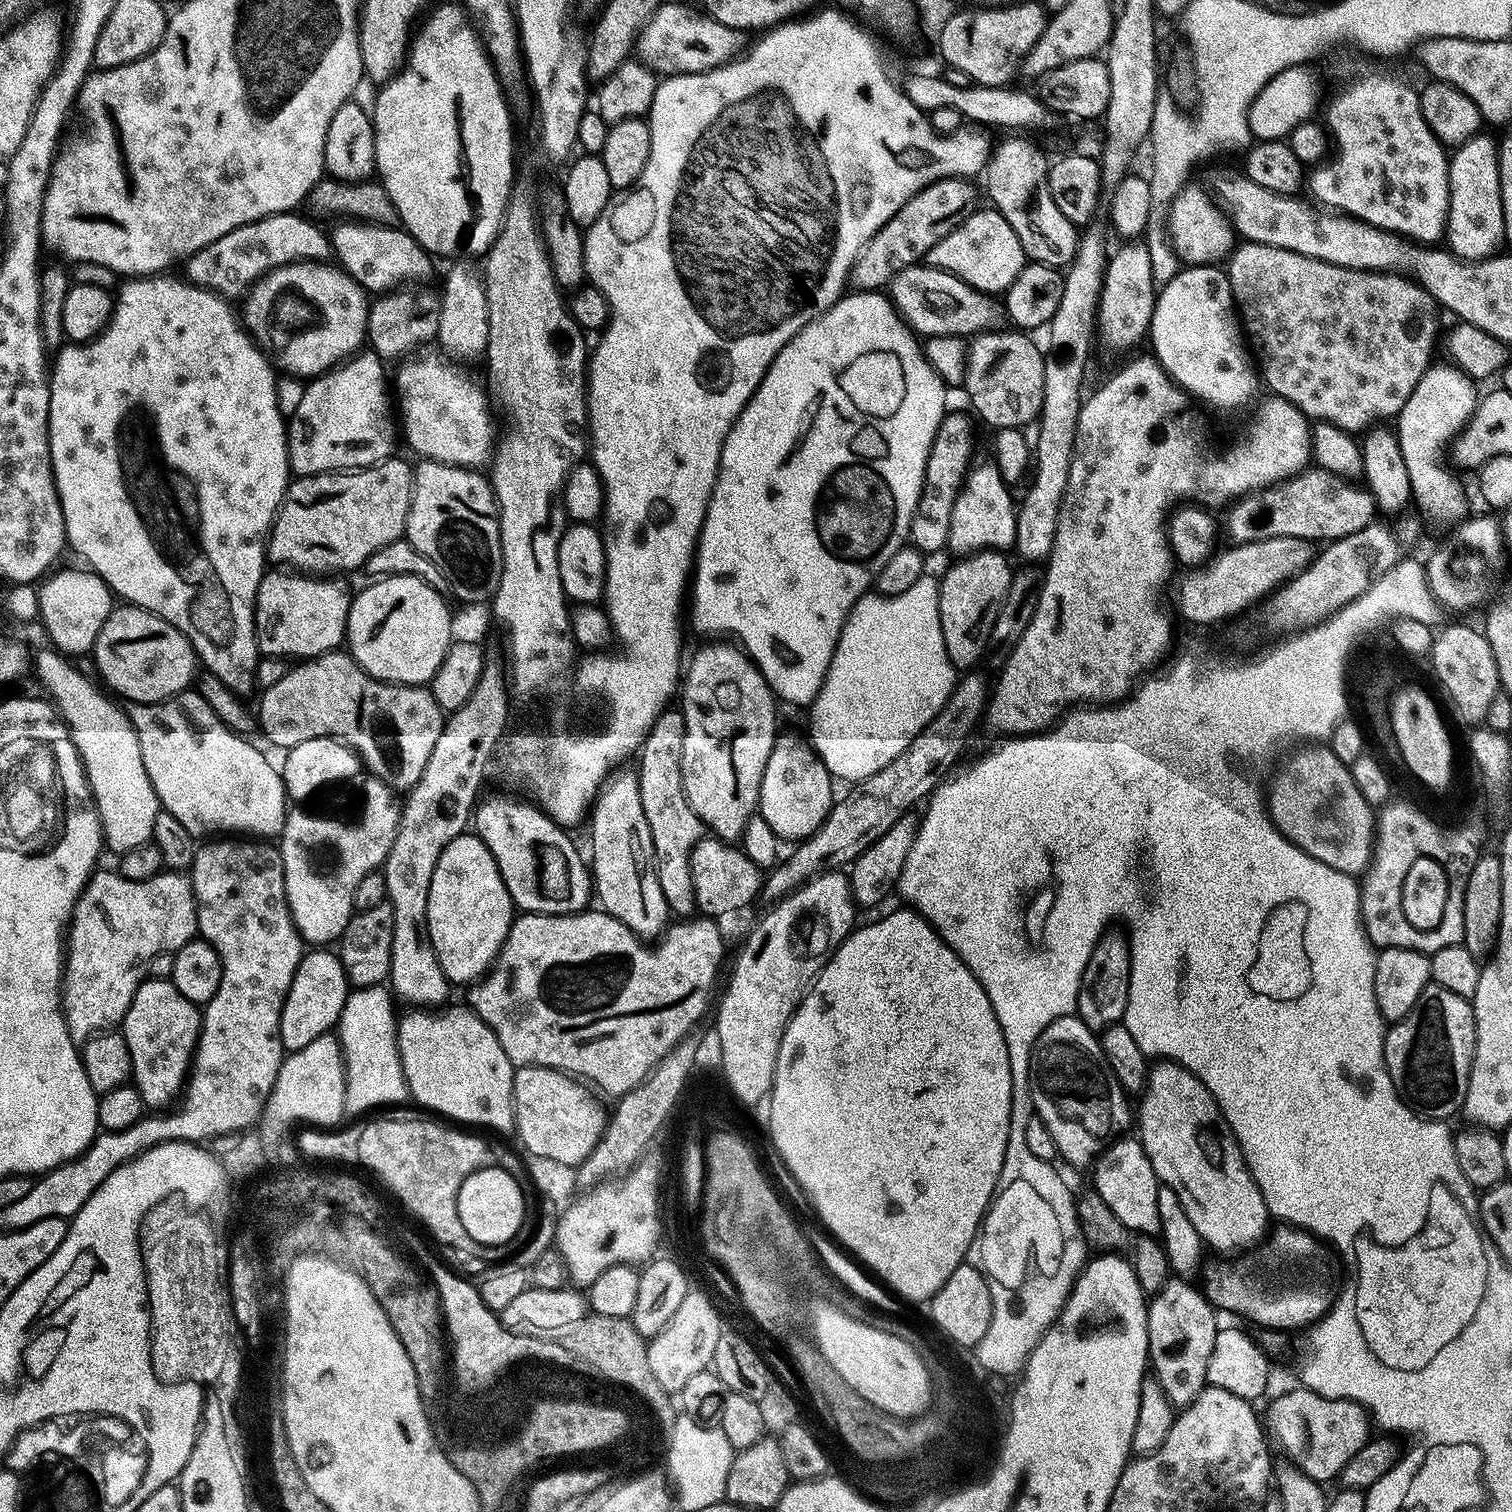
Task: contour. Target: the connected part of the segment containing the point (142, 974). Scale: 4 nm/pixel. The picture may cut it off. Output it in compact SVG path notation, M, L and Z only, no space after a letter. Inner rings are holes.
M164 870L159 875L152 876L148 880L131 880L125 874L116 872L97 871L84 887L84 893L76 902L76 909L72 912L72 919L66 929L66 959L64 961L64 975L62 977L62 1007L64 1009L64 1020L68 1023L68 1033L72 1041L78 1046L83 1046L92 1036L99 1036L102 1032L115 1029L123 1025L126 1010L130 1010L130 1002L138 990L138 986L144 983L149 975L148 963L155 956L160 956L163 952L175 954L182 946L186 946L190 941L197 939L198 929L196 927L196 895L192 891L192 881L187 875L179 876L176 870Z

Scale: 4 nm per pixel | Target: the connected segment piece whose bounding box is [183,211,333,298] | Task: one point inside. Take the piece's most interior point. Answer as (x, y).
(234, 263)

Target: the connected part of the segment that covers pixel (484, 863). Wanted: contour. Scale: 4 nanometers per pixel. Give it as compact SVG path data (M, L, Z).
M465 834L451 840L440 855L438 866L434 868L434 878L430 880L430 898L426 902L430 942L448 981L463 986L479 981L496 963L500 947L506 942L512 928L513 919L514 905L494 862L494 854L490 854L488 847L475 834Z

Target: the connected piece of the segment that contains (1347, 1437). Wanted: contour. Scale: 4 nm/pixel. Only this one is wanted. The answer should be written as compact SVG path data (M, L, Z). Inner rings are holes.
M1295 1387L1290 1389L1289 1392L1282 1393L1269 1406L1268 1420L1266 1416L1267 1435L1270 1437L1271 1443L1275 1447L1277 1444L1289 1456L1287 1459L1305 1472L1309 1478L1319 1482L1335 1481L1346 1464L1354 1457L1354 1454L1358 1454L1364 1444L1369 1441L1369 1413L1362 1405L1354 1403L1353 1400L1327 1400L1318 1394L1314 1394L1306 1387Z

